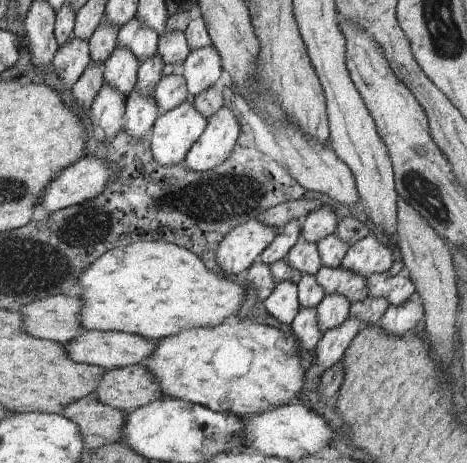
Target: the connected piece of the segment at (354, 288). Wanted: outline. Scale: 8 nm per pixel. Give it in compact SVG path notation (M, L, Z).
M321 266L316 274L316 282L321 288L325 288L325 295L341 294L351 303L361 302L369 294L367 278L351 270L345 270L343 266Z

